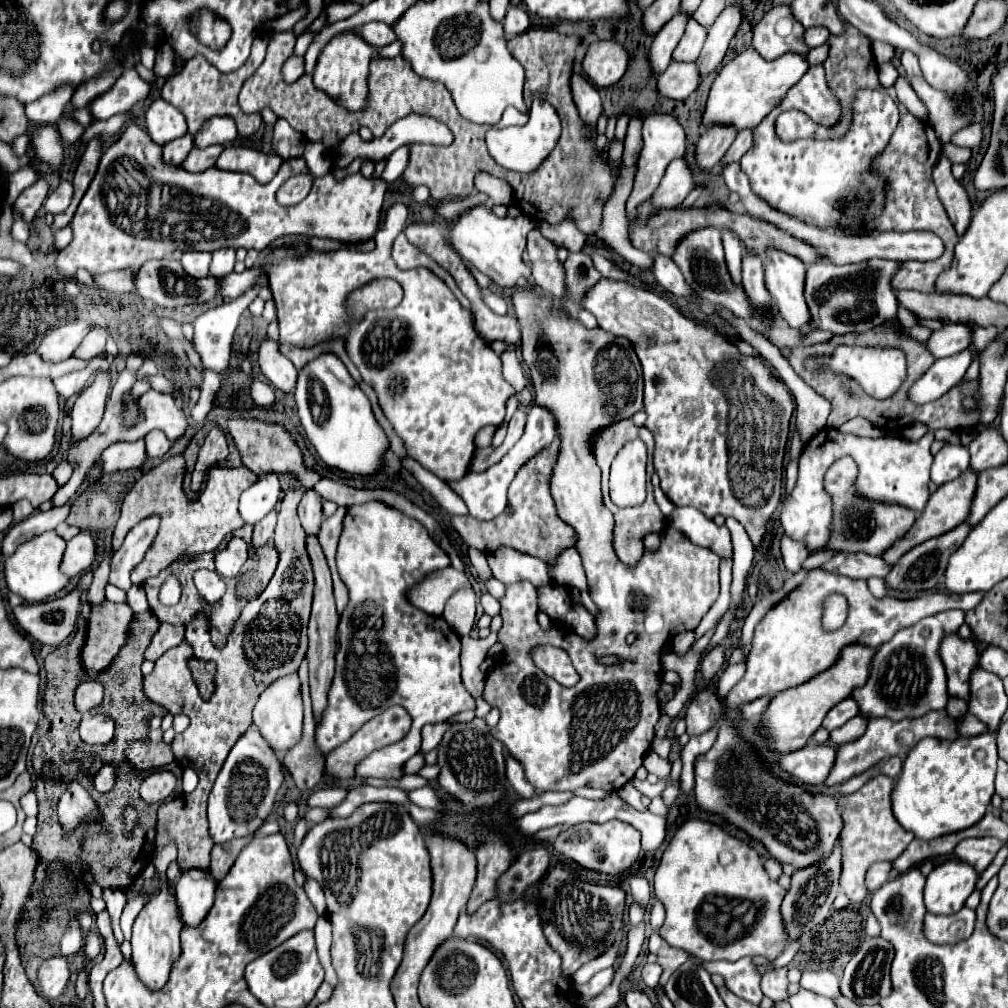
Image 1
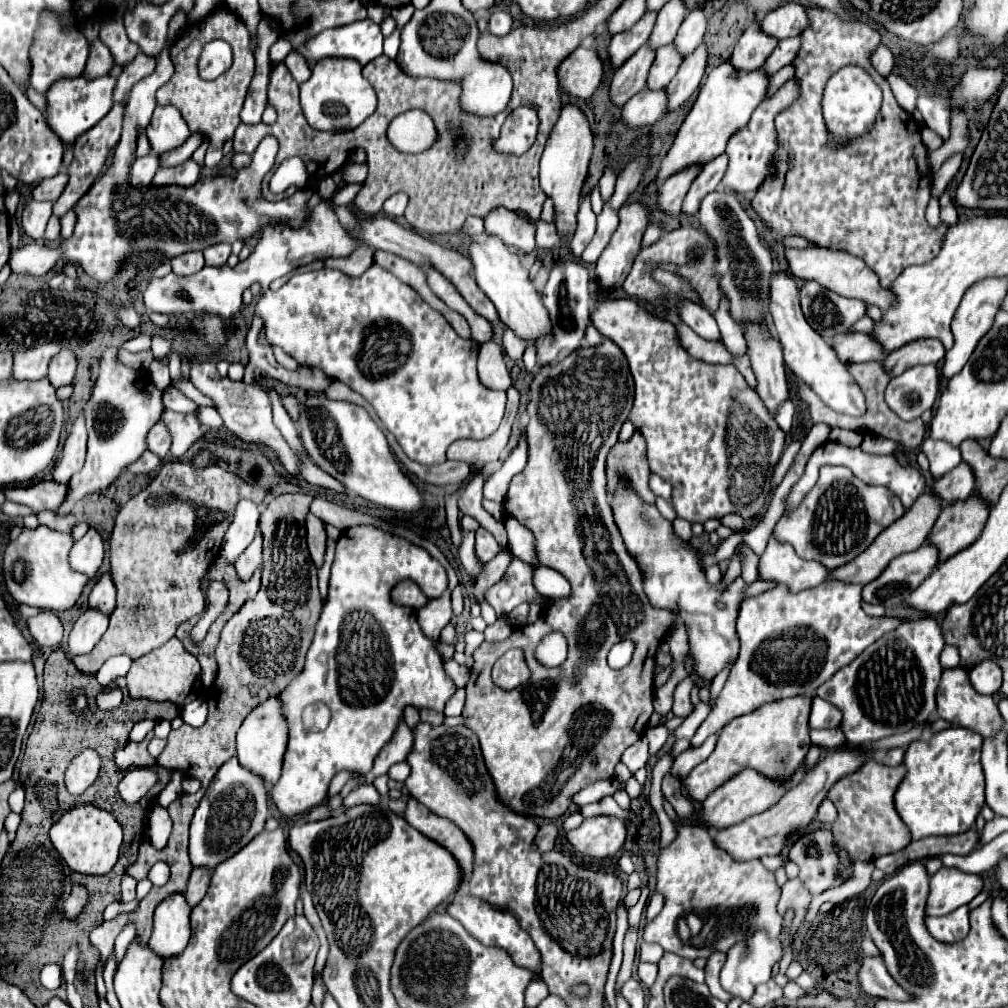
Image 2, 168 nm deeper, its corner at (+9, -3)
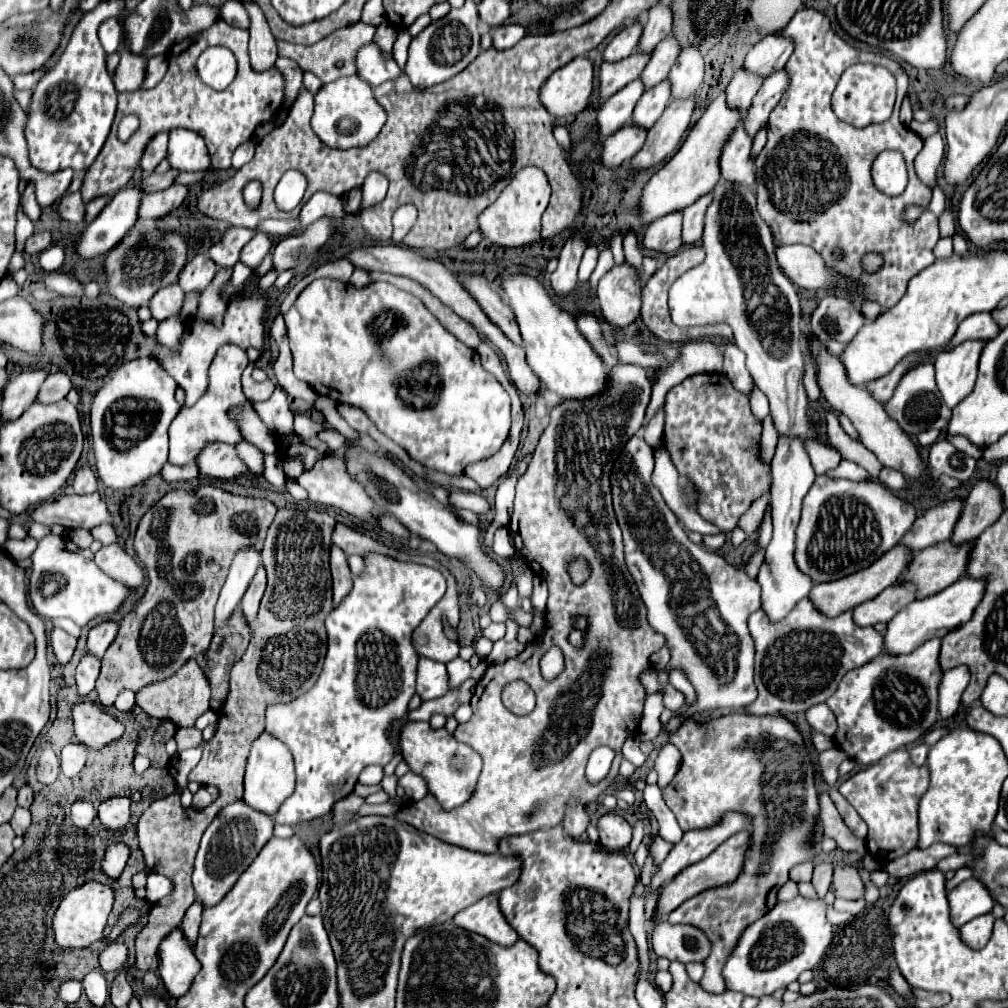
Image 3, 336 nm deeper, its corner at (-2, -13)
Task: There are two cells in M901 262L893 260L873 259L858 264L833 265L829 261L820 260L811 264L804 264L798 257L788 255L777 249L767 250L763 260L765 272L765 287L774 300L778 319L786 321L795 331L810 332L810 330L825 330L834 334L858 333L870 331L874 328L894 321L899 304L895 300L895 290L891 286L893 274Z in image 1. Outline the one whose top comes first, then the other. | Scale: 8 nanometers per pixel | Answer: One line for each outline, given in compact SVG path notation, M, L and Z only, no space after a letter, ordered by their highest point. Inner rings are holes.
M777 249L767 250L767 256L763 260L765 272L765 287L774 300L778 319L786 321L787 325L795 331L810 332L813 321L812 314L805 300L805 280L807 264L798 257L788 255Z
M878 258L841 266L825 260L807 264L805 300L813 317L811 328L834 334L862 334L894 321L899 304L891 281L900 265L901 262Z

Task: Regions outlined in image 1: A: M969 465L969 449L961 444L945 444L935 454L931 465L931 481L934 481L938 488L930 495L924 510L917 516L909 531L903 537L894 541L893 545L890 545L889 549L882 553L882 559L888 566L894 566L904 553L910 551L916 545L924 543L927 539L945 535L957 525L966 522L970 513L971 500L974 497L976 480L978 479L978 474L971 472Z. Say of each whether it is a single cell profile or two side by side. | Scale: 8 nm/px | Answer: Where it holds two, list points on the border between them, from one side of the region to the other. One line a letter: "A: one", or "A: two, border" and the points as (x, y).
A: two, border (968, 470), (966, 469), (955, 478), (938, 486)

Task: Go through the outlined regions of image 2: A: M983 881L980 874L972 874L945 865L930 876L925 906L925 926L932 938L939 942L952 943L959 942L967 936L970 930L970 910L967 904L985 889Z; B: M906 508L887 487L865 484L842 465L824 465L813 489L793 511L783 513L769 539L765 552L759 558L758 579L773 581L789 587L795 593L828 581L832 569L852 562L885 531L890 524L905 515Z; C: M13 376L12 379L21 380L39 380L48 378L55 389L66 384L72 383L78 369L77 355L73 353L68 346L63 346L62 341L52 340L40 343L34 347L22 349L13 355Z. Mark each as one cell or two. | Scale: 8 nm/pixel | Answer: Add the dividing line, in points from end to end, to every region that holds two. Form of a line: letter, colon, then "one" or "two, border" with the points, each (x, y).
A: two, border (966, 905), (961, 905), (944, 915), (926, 917)
B: two, border (772, 537), (787, 542), (803, 559), (816, 560), (831, 569)
C: two, border (63, 346), (49, 360), (46, 376)

